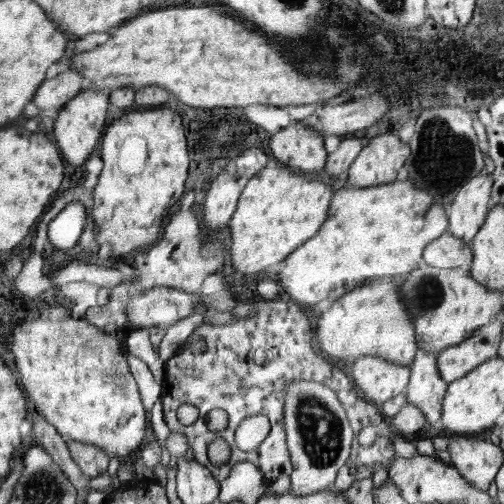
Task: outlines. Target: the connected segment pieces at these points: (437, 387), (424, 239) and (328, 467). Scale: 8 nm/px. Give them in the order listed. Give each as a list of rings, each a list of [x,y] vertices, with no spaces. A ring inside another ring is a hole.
[[[419,351],[409,364],[408,386],[404,397],[407,403],[414,404],[423,412],[426,418],[424,429],[442,416],[441,405],[448,384],[441,379],[437,371],[437,355]]]
[[[393,180],[388,184],[369,188],[343,186],[333,197],[328,221],[322,229],[301,245],[297,252],[293,252],[293,256],[287,258],[287,268],[279,274],[279,282],[284,288],[282,298],[295,301],[301,306],[314,306],[325,298],[335,302],[357,286],[367,284],[373,277],[404,276],[417,269],[425,246],[440,237],[446,232],[445,228],[448,228],[448,218],[425,220],[429,204],[431,195],[426,190],[416,188],[409,180]]]
[[[293,381],[285,387],[285,428],[294,471],[291,492],[297,496],[320,493],[335,484],[340,470],[352,461],[352,446],[357,439],[345,404],[331,387],[317,381]]]

